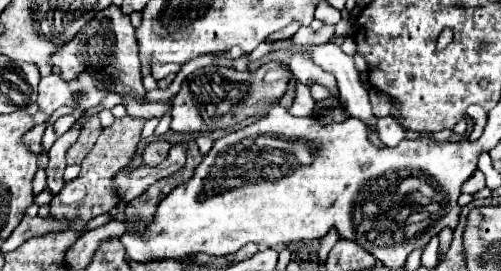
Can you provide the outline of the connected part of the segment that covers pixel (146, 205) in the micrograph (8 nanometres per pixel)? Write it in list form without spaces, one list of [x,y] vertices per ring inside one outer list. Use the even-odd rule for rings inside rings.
[[[188,140],[188,142],[182,142],[188,146],[188,160],[184,164],[182,170],[178,170],[176,174],[168,176],[168,178],[162,178],[160,182],[156,182],[148,192],[144,192],[142,196],[134,198],[128,206],[126,206],[126,220],[130,224],[136,224],[136,228],[140,226],[140,230],[150,222],[150,218],[154,218],[154,210],[158,208],[160,200],[164,196],[168,196],[176,186],[188,182],[192,176],[194,176],[194,170],[196,166],[202,162],[202,154],[198,152],[198,146],[194,140]]]

